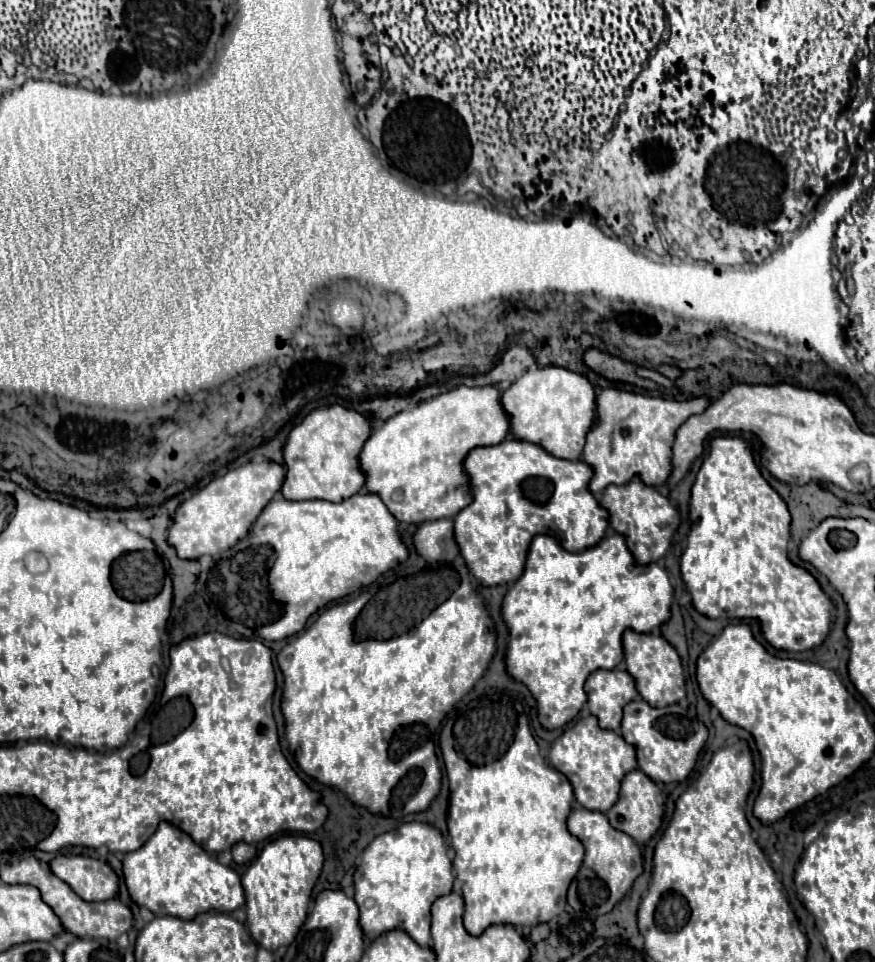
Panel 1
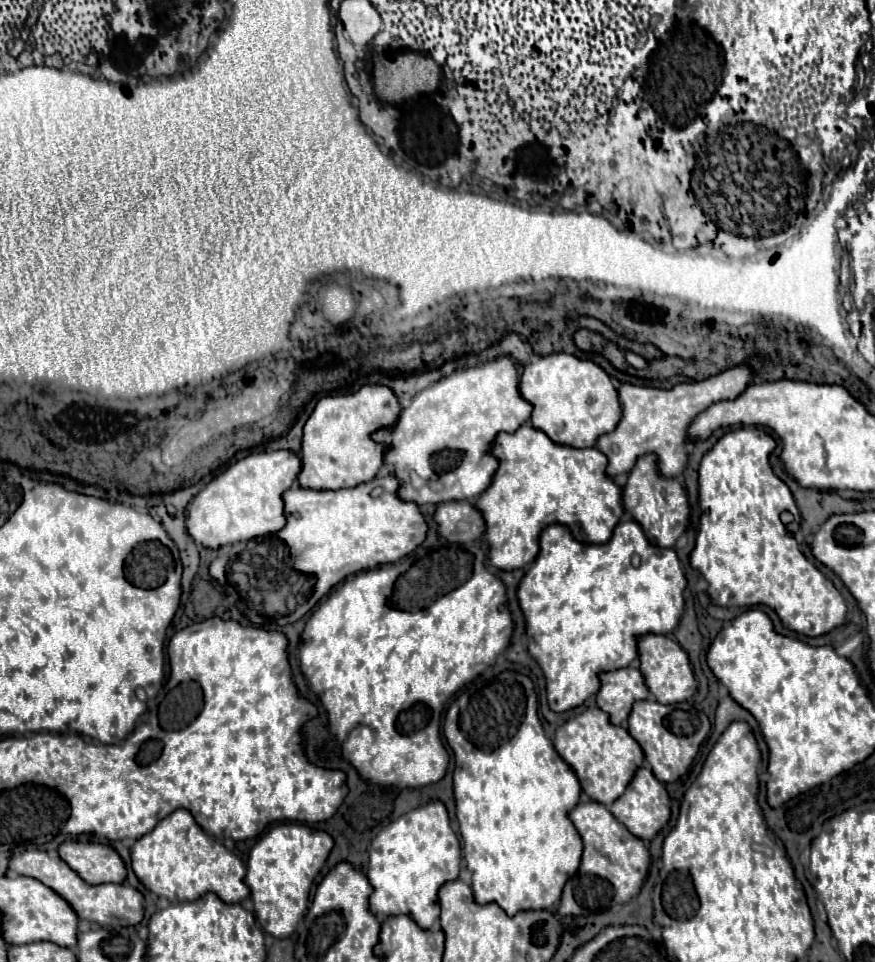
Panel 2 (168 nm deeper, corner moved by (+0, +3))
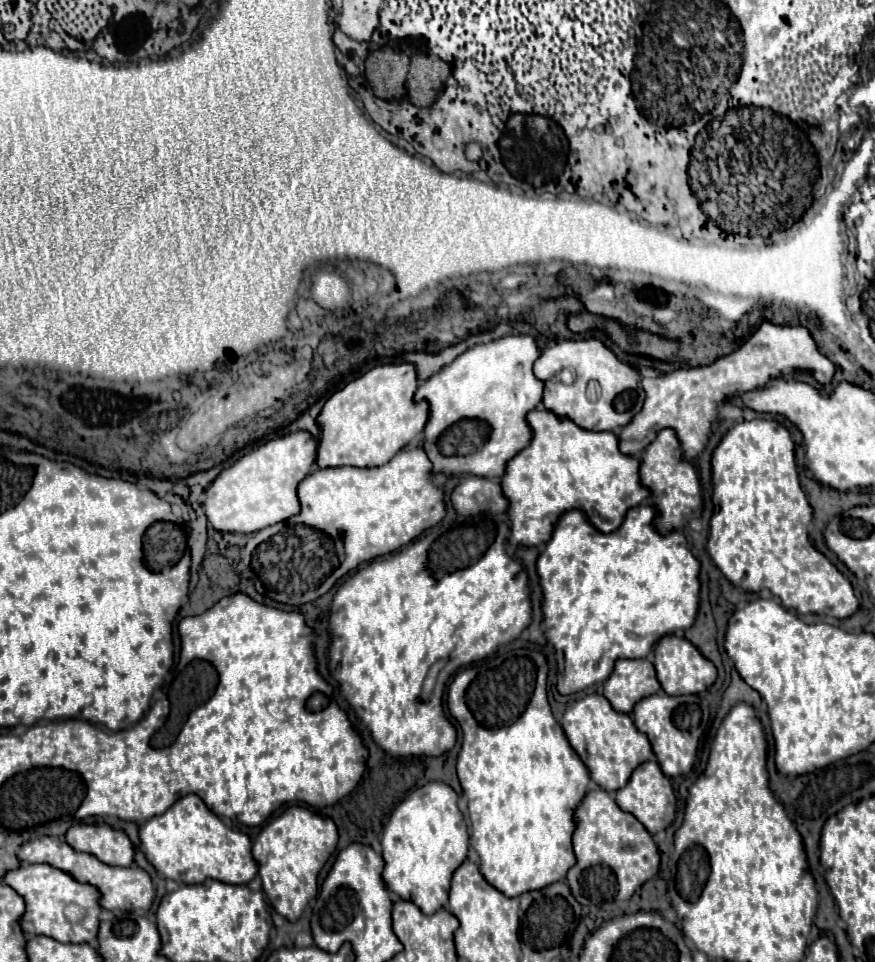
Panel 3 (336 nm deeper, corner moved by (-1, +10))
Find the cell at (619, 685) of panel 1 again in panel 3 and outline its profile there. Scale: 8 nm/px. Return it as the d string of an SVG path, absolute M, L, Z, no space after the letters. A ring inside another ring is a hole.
M618 660L614 672L604 684L604 696L608 696L616 712L630 714L634 704L644 696L652 696L660 690L654 664L642 660Z

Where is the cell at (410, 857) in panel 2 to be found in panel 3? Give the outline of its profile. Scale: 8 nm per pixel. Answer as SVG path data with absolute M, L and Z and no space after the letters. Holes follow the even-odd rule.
M428 782L416 788L404 802L396 806L392 812L384 834L382 834L382 856L384 856L384 882L386 886L396 892L400 898L414 902L424 914L434 914L436 910L448 904L450 880L454 870L464 862L468 854L468 824L458 810L458 794L446 782Z

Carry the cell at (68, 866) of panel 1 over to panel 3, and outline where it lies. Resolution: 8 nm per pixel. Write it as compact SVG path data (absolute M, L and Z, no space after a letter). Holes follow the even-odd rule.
M74 824L66 832L66 840L78 852L94 854L106 864L130 866L134 862L134 848L128 834L108 824Z

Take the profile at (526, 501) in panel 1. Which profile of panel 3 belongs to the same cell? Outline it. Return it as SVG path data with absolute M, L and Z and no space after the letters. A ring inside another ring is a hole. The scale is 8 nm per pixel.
M536 408L528 412L528 424L534 432L534 438L528 448L518 452L506 466L506 474L500 480L504 488L504 496L510 500L510 520L512 520L512 544L524 544L524 546L538 546L550 540L554 526L558 518L568 510L582 510L588 520L600 530L600 532L614 532L622 524L626 512L640 502L652 498L650 490L642 486L640 482L640 460L636 456L622 454L618 448L618 434L614 432L592 432L576 426L568 418L560 418L554 412L546 408Z

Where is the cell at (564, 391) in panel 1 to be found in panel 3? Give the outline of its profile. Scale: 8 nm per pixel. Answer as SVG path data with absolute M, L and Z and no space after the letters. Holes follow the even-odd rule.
M596 338L549 341L542 356L534 362L534 374L544 383L544 406L586 430L624 428L642 410L646 398L640 374L618 360L616 354Z

